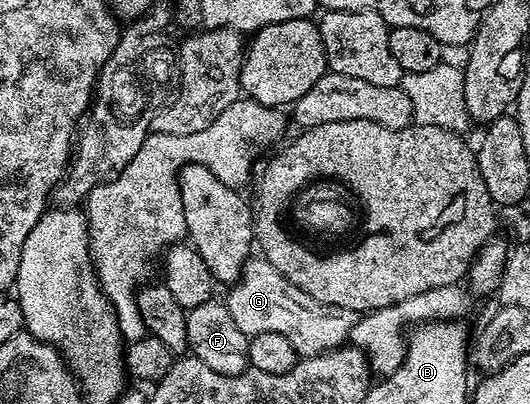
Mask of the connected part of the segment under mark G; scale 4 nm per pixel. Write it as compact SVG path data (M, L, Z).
M252 257L243 267L236 283L230 284L225 304L238 329L252 337L261 333L279 333L289 341L299 357L323 355L344 346L355 328L357 312L341 305L329 305L309 297L289 281L267 259Z

